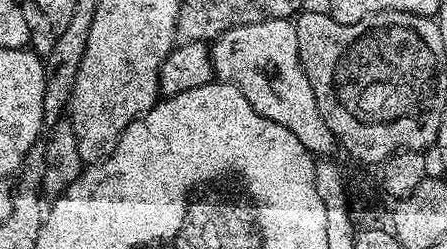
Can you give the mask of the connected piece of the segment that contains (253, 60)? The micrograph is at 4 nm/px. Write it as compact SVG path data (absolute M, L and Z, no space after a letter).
M270 18L261 20L257 24L226 30L210 43L209 49L215 78L218 81L230 82L231 85L236 86L240 94L245 96L245 100L253 104L253 108L260 116L281 124L281 128L292 134L295 141L303 146L304 151L315 156L334 155L331 153L337 150L337 143L333 132L329 132L325 120L321 120L321 108L317 108L317 96L313 96L313 84L309 84L309 76L305 76L305 68L299 59L297 32L291 18Z

